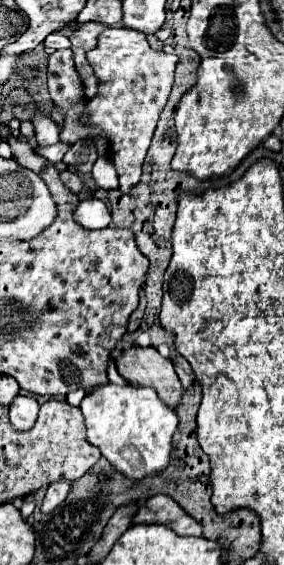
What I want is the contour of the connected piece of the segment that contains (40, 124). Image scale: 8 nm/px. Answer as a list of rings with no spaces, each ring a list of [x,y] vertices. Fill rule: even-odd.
[[[36,113],[32,123],[34,123],[35,127],[36,141],[38,141],[40,147],[54,145],[54,143],[60,141],[60,129],[58,129],[58,125],[50,117],[46,117],[42,113]]]

